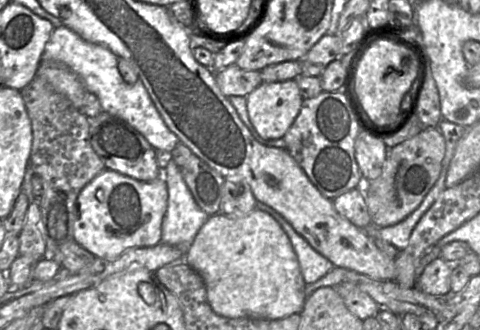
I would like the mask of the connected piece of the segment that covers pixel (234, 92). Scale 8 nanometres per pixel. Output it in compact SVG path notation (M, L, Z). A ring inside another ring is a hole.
M236 64L215 72L215 80L226 97L246 97L262 83L260 71L242 70Z

